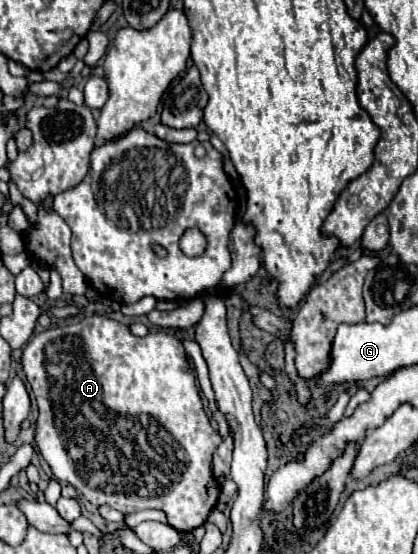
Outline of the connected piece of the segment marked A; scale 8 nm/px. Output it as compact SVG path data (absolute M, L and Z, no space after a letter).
M94 315L94 317L86 317L80 323L74 323L74 325L62 327L62 329L50 327L46 331L38 333L24 347L20 363L22 363L22 371L24 371L32 391L36 395L36 403L38 403L38 411L40 411L38 419L36 419L34 441L38 445L40 455L46 459L54 477L60 483L70 483L80 495L84 495L96 507L110 505L122 513L134 513L134 511L142 511L142 509L160 509L166 513L168 525L172 525L178 531L192 531L206 523L208 515L212 513L212 509L220 497L220 483L216 481L216 477L212 473L212 453L222 443L222 437L210 425L210 419L202 407L200 393L196 389L196 377L192 373L188 355L176 337L172 337L168 333L148 333L146 337L134 337L126 325L106 319L106 317L100 317L100 315Z

